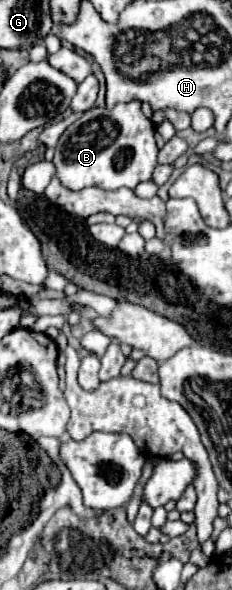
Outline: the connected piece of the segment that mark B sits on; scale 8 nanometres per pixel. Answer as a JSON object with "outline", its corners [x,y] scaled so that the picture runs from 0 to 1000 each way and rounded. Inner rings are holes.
{"outline":[[[509,175],[491,185],[379,185],[328,208],[310,208],[267,232],[250,236],[241,259],[233,259],[233,280],[250,286],[250,303],[276,317],[310,324],[345,324],[371,317],[440,317],[457,324],[500,324],[517,317],[578,320],[612,307],[655,303],[655,290],[681,280],[681,249],[664,236],[664,208],[621,198],[603,175]]]}

